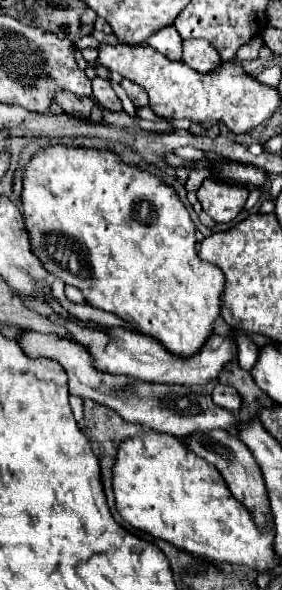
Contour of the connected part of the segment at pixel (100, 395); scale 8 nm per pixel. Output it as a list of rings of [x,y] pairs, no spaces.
[[[21,332],[19,342],[27,356],[47,356],[57,360],[69,378],[69,394],[89,398],[97,404],[103,404],[115,410],[125,422],[141,424],[153,432],[167,432],[173,436],[189,436],[193,432],[209,432],[215,428],[233,430],[237,428],[239,420],[225,408],[213,404],[209,396],[193,392],[189,386],[183,384],[153,384],[143,380],[133,380],[133,376],[113,376],[109,372],[101,372],[95,368],[93,358],[85,348],[77,346],[67,338],[57,338],[53,334],[39,334],[39,332]]]

